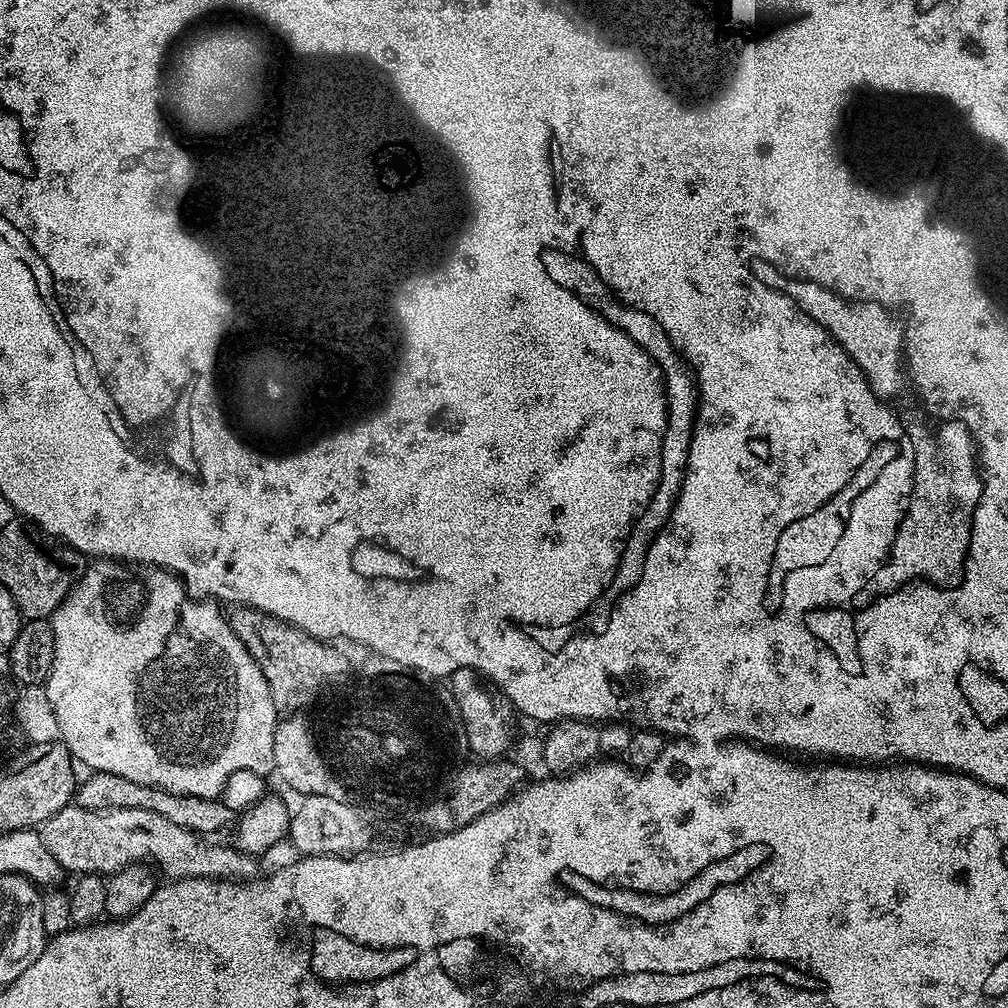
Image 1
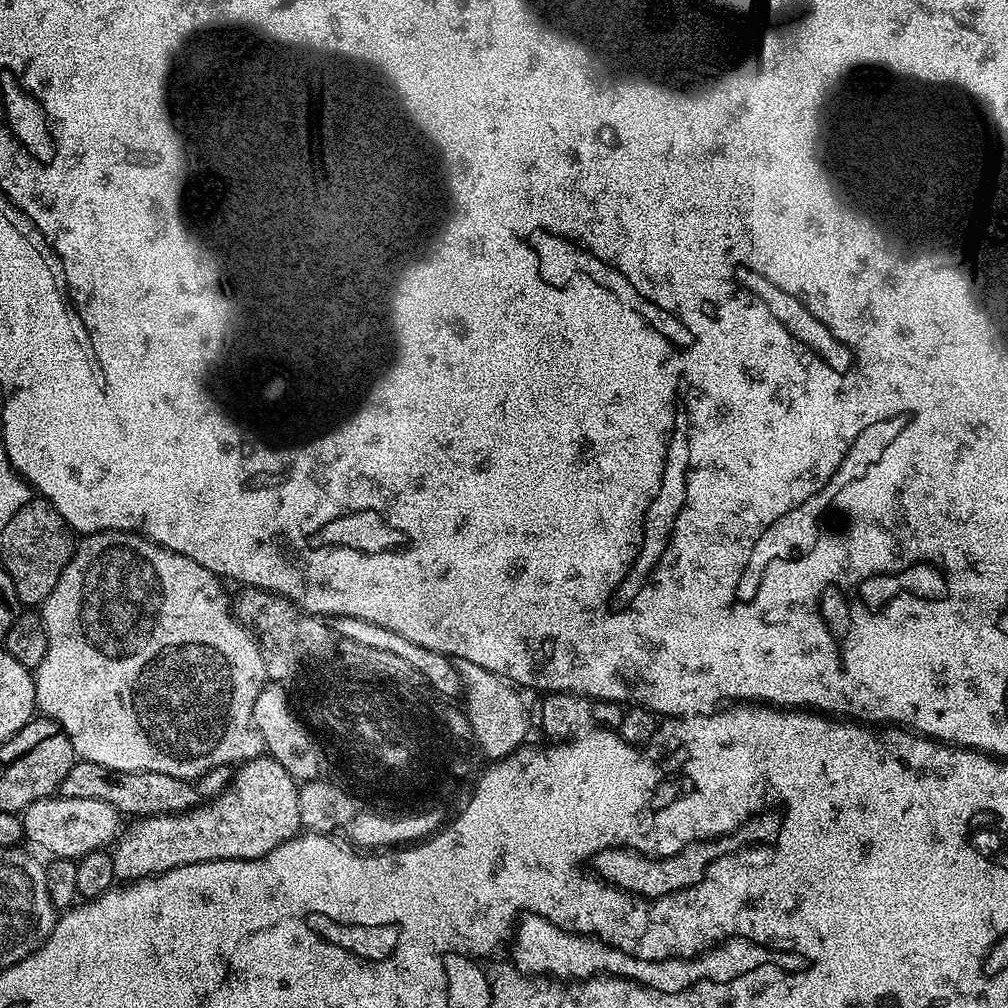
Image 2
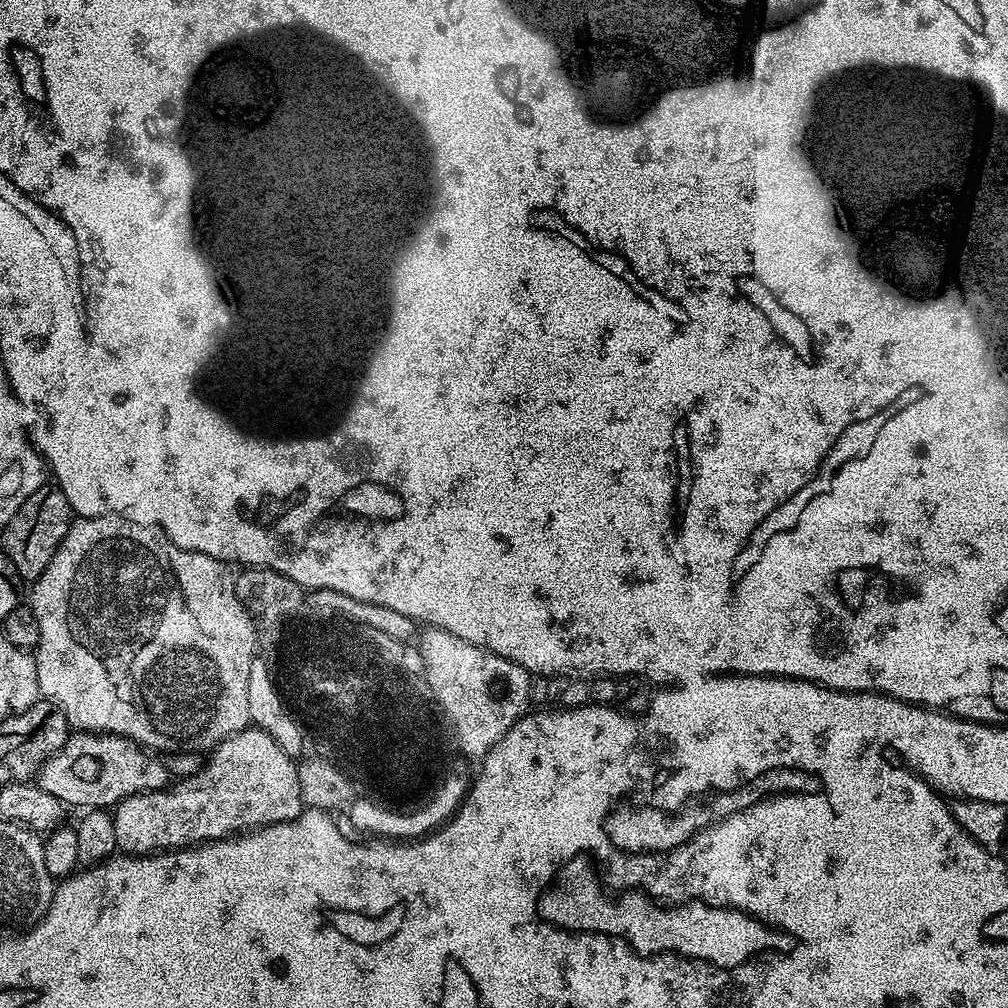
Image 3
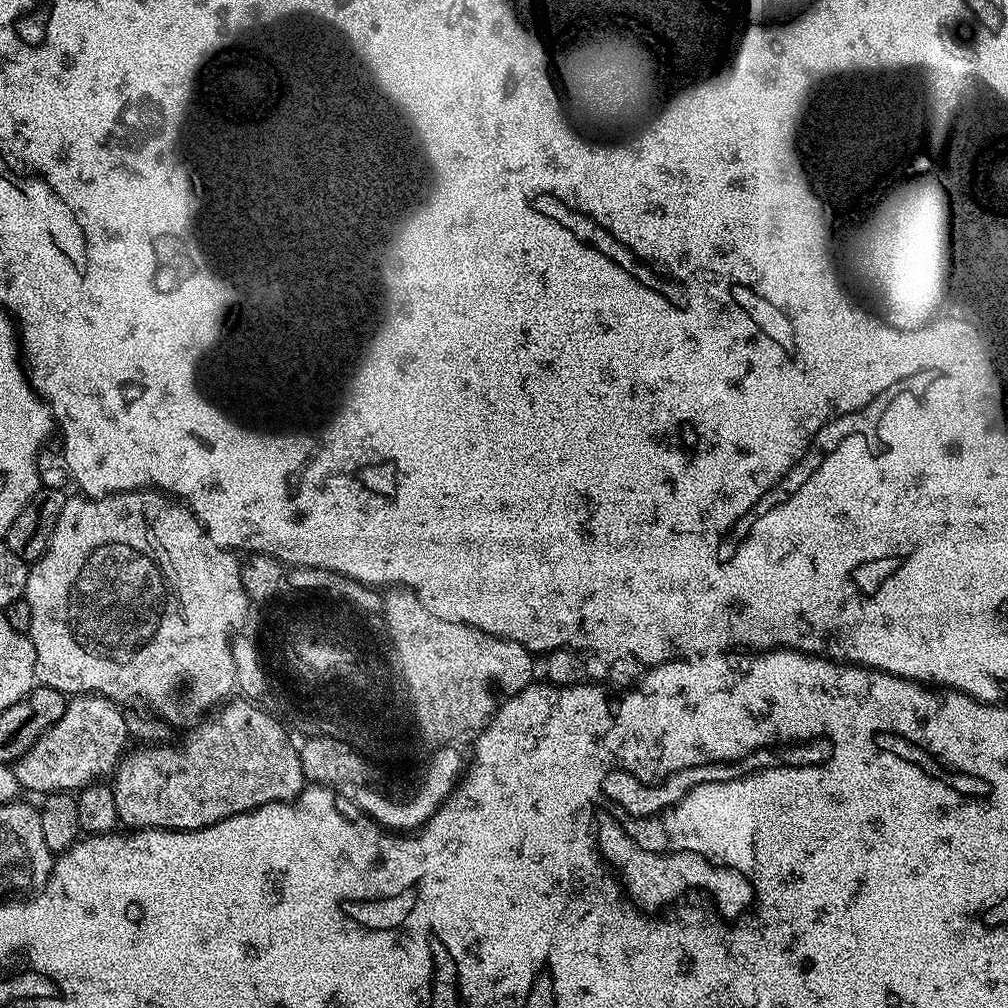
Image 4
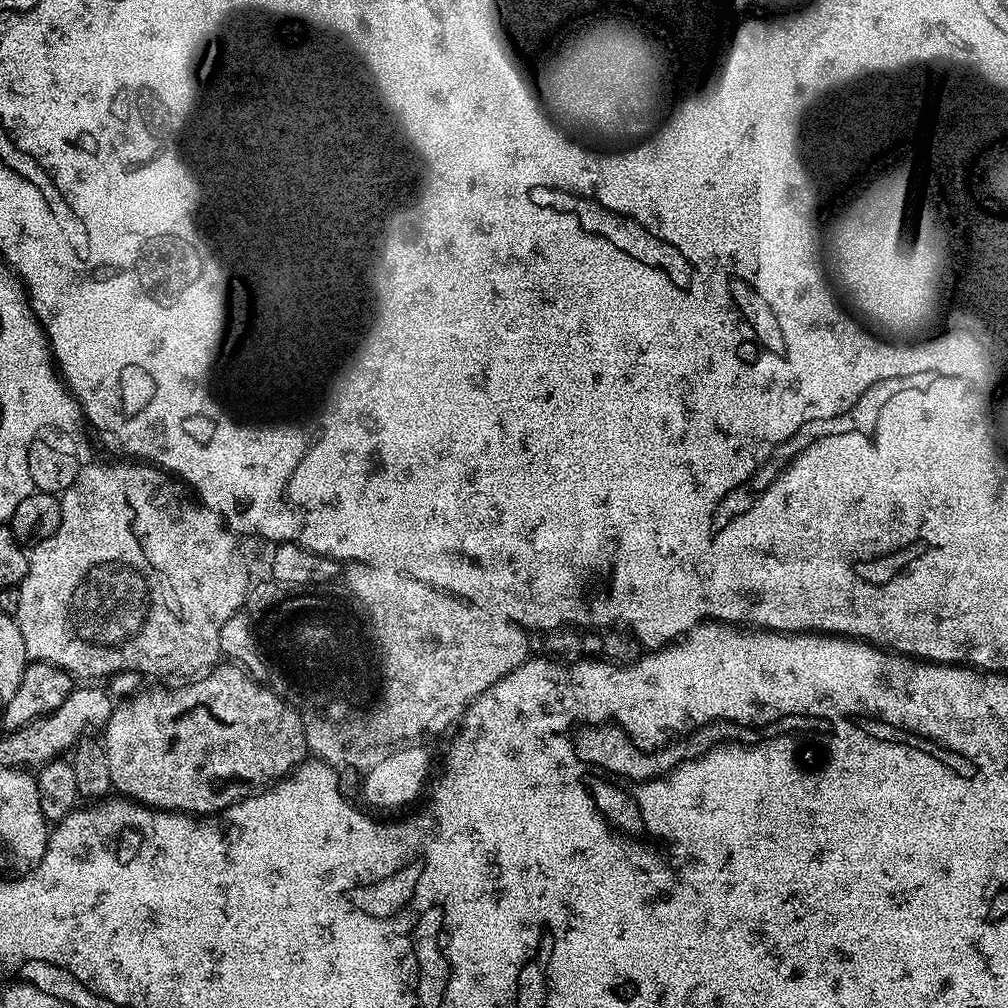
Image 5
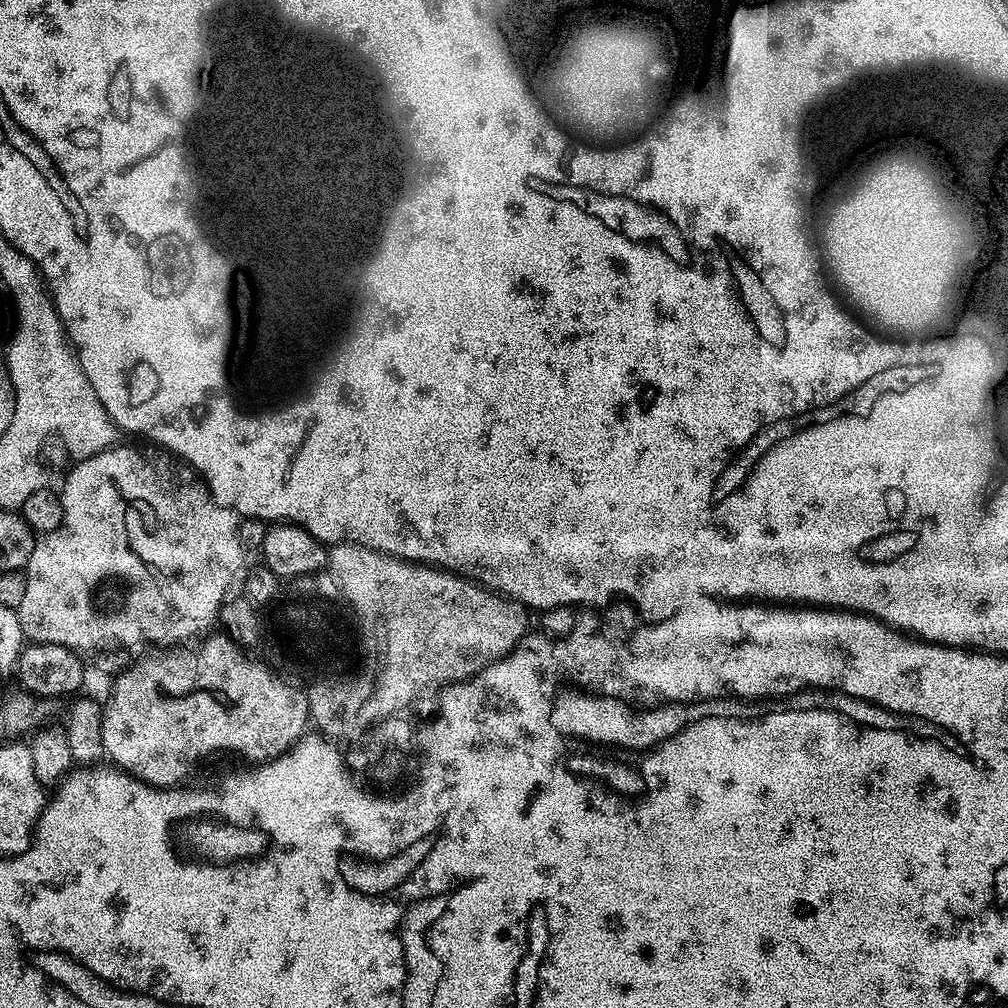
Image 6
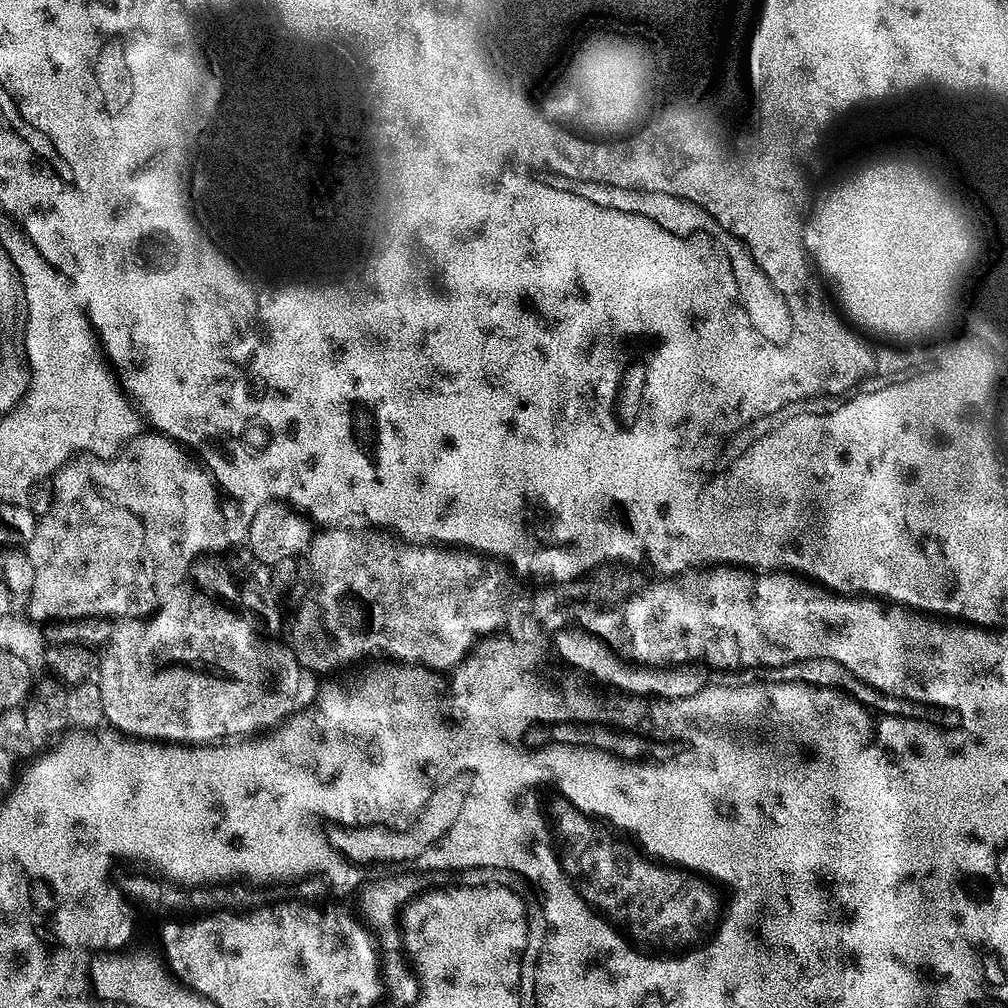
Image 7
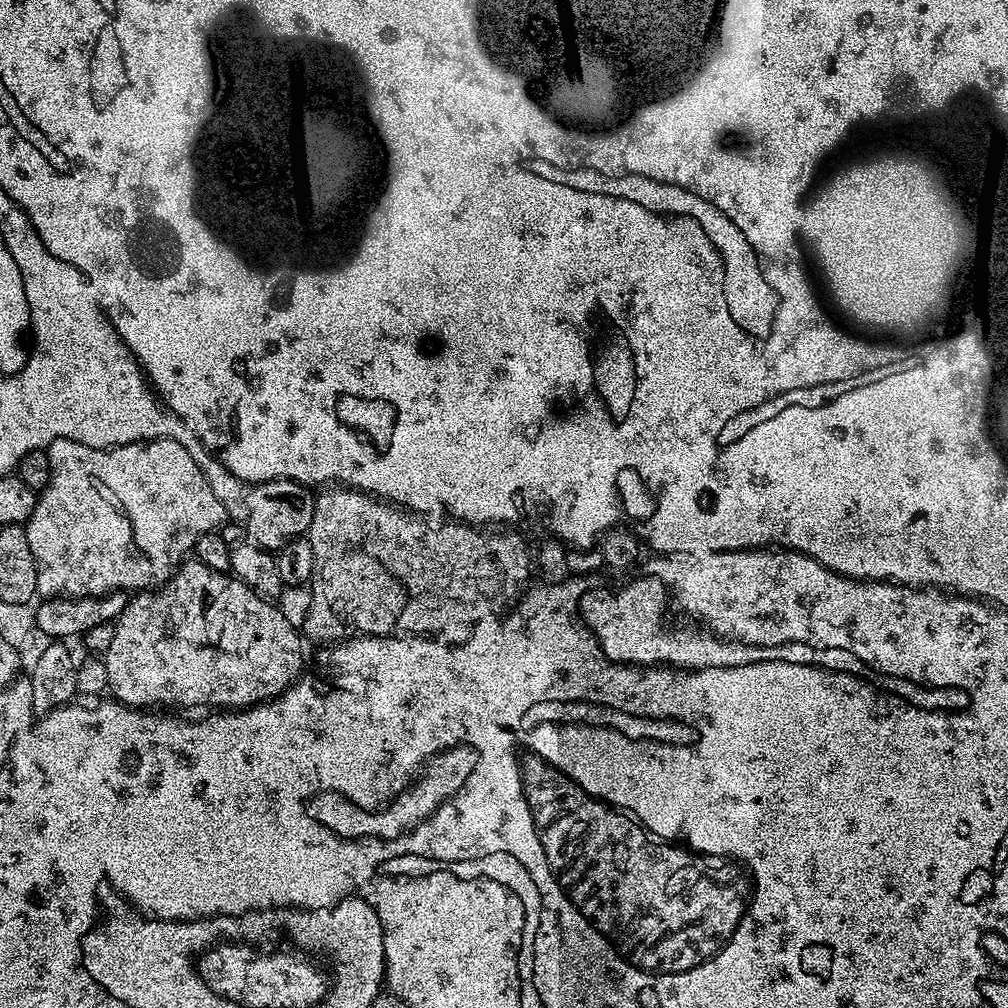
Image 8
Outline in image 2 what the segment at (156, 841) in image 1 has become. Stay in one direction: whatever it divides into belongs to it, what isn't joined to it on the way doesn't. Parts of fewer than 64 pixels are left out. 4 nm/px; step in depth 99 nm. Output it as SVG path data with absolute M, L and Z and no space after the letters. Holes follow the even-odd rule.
M55 794L34 801L22 812L24 836L29 845L37 844L47 855L77 861L115 845L122 832L122 814L110 802L94 798L66 798Z

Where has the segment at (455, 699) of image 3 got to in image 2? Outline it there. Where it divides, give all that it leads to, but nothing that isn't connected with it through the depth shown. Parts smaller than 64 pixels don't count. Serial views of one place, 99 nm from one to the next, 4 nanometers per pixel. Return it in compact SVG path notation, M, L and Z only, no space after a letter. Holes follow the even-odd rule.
M463 663L460 668L463 680L462 700L468 703L468 724L472 727L471 739L478 746L482 746L482 754L485 761L495 762L506 758L510 753L525 743L528 736L528 708L524 705L521 689L512 681L504 679L503 676L494 674L490 670L482 670L482 666Z

